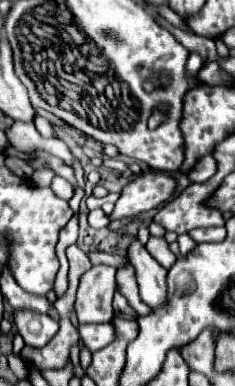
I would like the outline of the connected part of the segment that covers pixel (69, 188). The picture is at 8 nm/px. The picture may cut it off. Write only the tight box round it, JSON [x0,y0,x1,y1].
[51,178,75,200]

